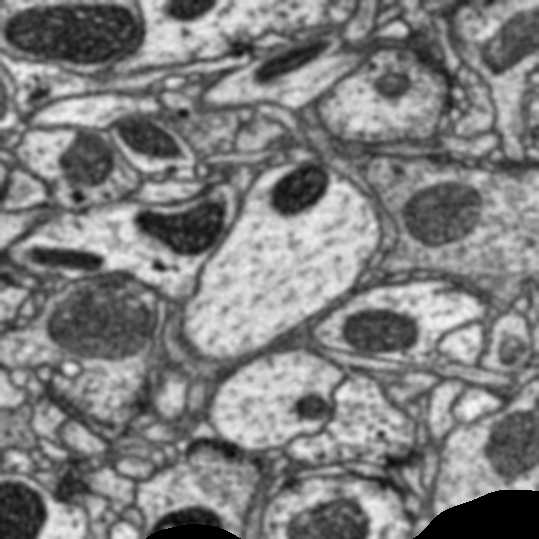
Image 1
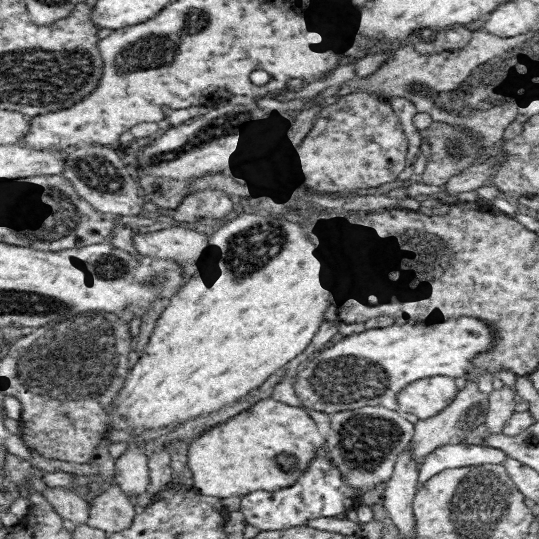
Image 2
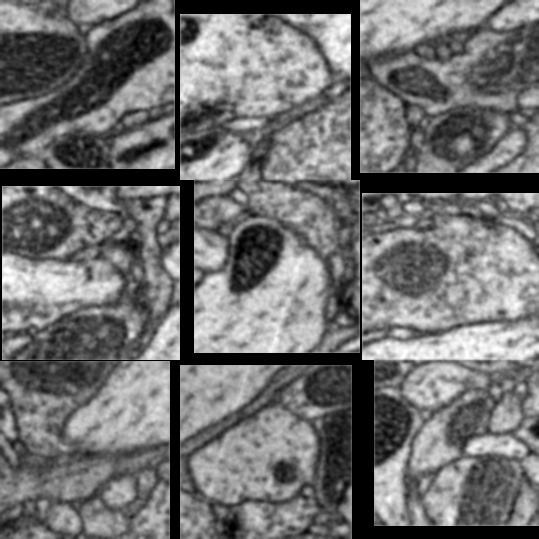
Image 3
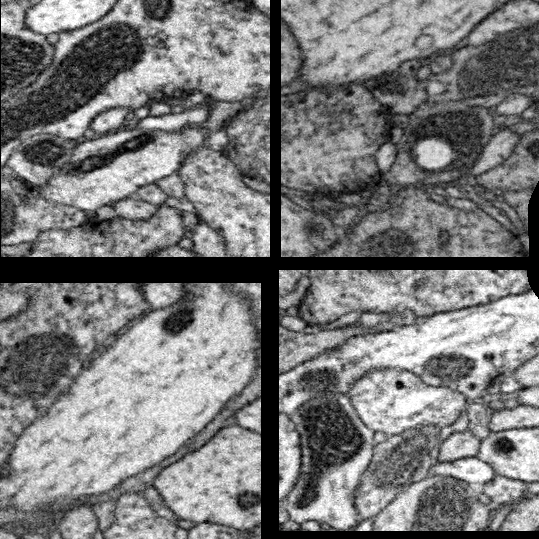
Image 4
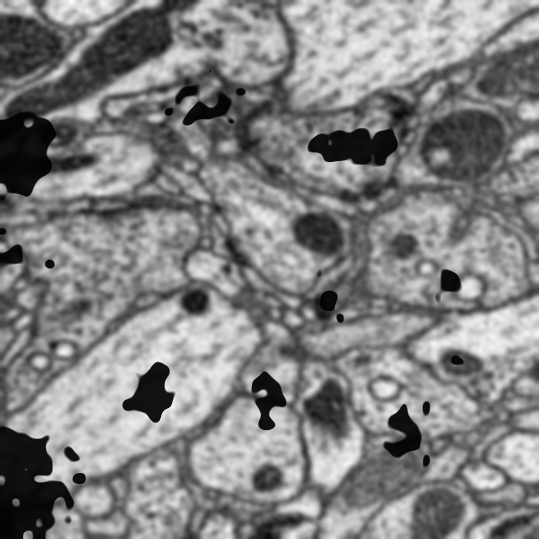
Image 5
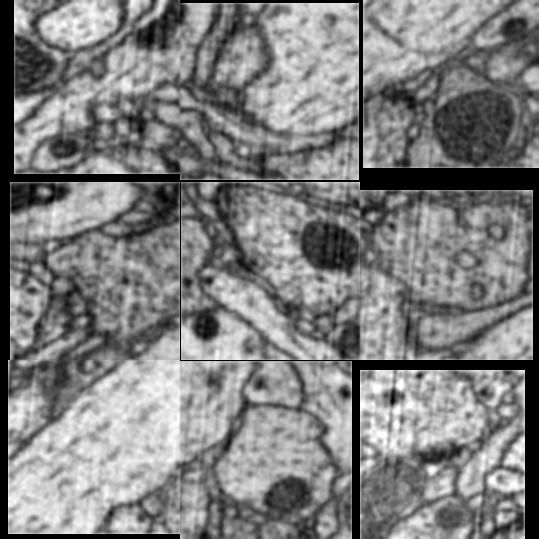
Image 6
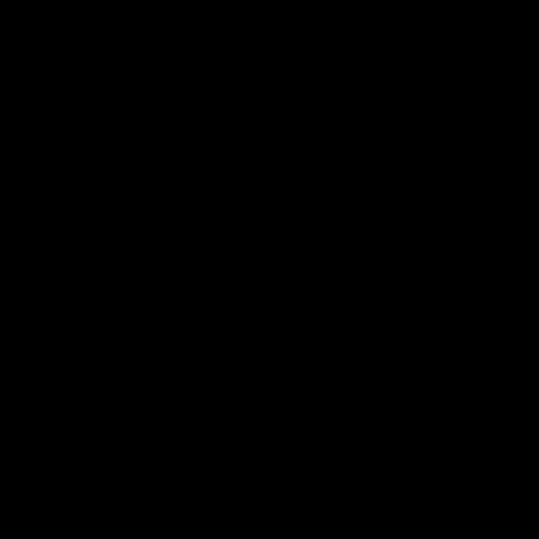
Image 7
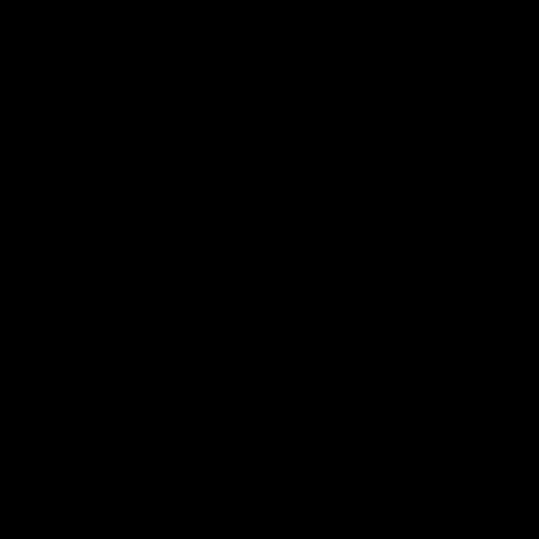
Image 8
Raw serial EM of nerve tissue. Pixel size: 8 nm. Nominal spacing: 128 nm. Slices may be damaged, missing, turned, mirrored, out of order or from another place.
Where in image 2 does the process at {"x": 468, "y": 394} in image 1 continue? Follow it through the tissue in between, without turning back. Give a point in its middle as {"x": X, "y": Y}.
{"x": 451, "y": 456}

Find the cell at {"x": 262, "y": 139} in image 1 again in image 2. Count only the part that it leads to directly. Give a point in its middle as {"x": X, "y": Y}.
{"x": 211, "y": 203}

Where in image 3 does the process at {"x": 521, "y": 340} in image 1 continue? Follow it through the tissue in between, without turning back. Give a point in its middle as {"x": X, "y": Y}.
{"x": 440, "y": 440}

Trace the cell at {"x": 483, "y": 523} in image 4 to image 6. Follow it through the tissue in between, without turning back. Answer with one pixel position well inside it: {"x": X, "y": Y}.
{"x": 436, "y": 534}

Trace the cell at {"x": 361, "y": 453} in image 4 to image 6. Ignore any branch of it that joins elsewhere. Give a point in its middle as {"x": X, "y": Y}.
{"x": 329, "y": 394}

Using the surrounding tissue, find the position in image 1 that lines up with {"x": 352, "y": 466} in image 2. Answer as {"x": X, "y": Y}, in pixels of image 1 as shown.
{"x": 385, "y": 416}

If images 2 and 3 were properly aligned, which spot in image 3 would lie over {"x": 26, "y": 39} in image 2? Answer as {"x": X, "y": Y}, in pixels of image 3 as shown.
{"x": 20, "y": 28}

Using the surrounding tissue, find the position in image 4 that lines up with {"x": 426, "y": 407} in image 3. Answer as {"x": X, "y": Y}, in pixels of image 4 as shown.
{"x": 385, "y": 424}

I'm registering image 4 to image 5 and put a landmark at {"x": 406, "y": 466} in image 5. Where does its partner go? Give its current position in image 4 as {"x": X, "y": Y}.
{"x": 405, "y": 467}

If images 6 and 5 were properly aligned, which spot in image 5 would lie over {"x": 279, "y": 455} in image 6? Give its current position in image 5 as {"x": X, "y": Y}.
{"x": 262, "y": 447}

